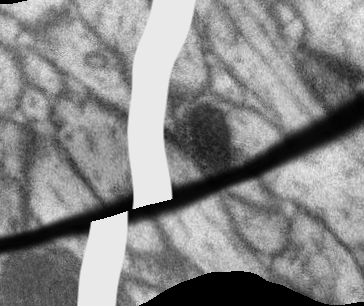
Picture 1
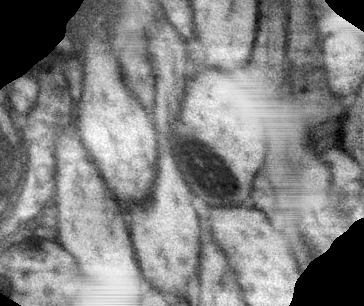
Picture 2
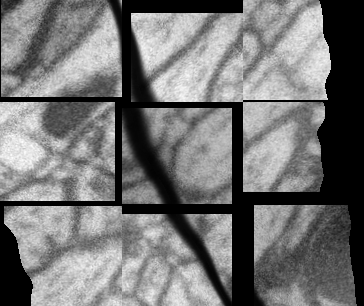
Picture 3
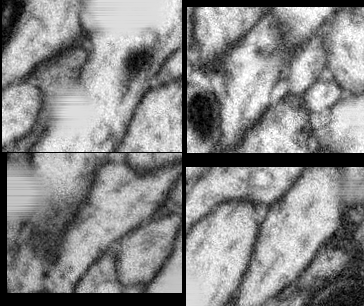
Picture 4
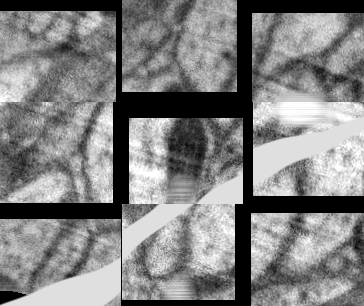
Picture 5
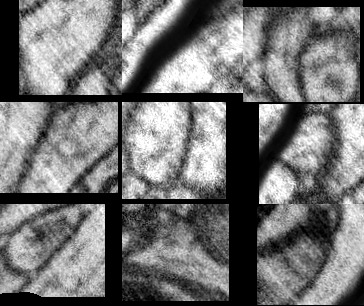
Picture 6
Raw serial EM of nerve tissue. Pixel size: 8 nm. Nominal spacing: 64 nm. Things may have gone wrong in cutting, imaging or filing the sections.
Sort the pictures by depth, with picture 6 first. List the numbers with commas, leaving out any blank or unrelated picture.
6, 3, 4, 1, 2, 5

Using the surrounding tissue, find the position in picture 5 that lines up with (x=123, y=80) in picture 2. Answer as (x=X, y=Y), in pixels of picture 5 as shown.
(x=165, y=261)

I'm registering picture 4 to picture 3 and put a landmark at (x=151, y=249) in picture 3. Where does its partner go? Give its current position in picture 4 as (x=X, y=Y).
(x=285, y=108)

